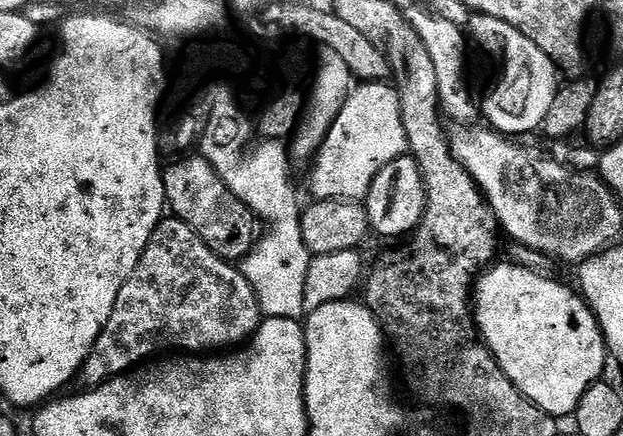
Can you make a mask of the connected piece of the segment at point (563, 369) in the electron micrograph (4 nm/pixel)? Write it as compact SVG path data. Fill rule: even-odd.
M516 263L510 265L497 265L486 268L484 272L476 278L475 292L471 298L473 302L473 316L476 320L478 330L482 341L493 353L493 357L499 363L499 367L507 375L507 379L511 379L511 383L515 383L515 387L519 387L519 391L527 399L531 399L531 403L535 403L543 411L547 411L551 416L558 419L564 417L572 418L576 414L579 407L579 399L583 399L583 395L587 395L587 387L591 387L597 381L602 380L605 369L605 357L607 358L607 346L605 337L601 333L601 324L597 321L597 316L594 315L592 309L589 308L589 302L581 296L576 288L568 289L559 281L552 281L549 277L544 277L543 274L537 273L536 268L526 267Z

